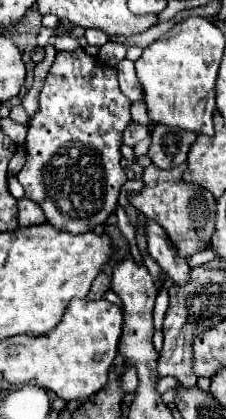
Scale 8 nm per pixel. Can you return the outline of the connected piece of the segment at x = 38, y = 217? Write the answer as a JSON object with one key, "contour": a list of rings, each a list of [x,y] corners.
{"contour":[[[21,198],[19,202],[19,226],[25,228],[25,226],[39,226],[39,224],[45,224],[45,214],[43,210],[39,208],[39,204],[27,200],[27,198]]]}

